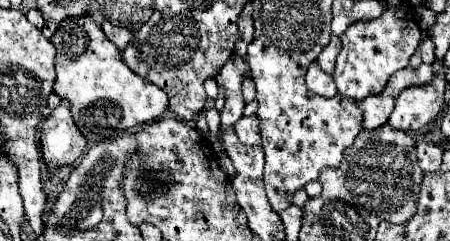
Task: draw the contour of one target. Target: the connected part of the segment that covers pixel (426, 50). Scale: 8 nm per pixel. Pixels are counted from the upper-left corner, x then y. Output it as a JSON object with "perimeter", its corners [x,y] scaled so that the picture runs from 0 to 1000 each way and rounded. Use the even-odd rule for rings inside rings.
{"perimeter":[[[938,154],[933,195],[920,212],[920,228],[911,245],[916,278],[929,278],[933,261],[964,261],[964,187],[951,154]]]}

